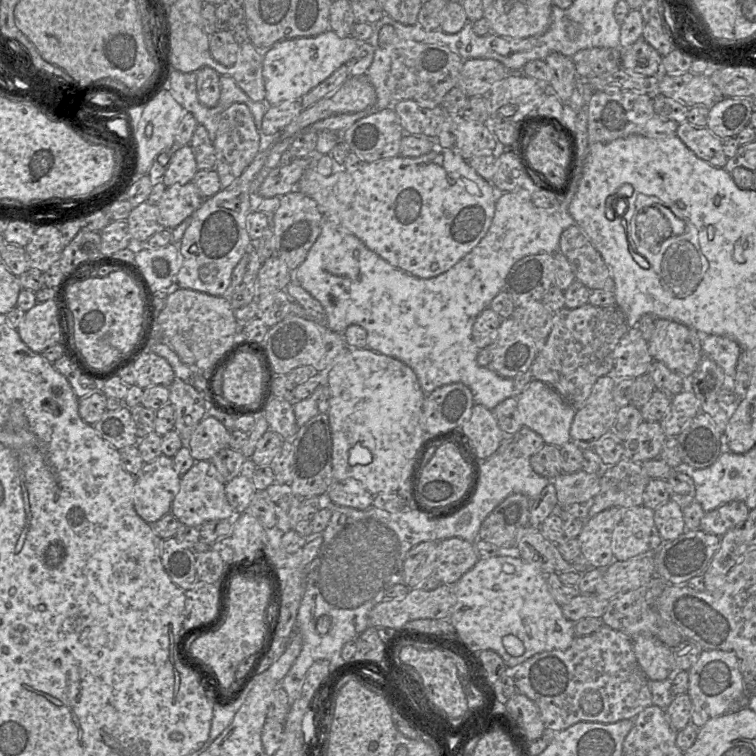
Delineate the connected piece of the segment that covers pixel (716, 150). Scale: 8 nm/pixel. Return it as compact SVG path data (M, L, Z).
M687 122L679 123L676 136L700 159L718 168L728 161L722 139L707 127L696 127Z

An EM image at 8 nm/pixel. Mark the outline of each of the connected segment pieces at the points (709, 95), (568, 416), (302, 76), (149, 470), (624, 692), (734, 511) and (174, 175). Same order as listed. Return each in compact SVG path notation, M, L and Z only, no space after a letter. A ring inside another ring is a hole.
M686 72L680 75L659 75L658 93L682 102L689 108L704 106L711 108L722 99L720 91L711 83L706 75Z
M534 379L515 397L524 427L539 434L546 444L561 447L571 441L570 429L576 408L568 404L550 385Z
M328 30L316 36L283 40L264 50L263 77L267 104L278 105L287 100L299 101L346 64L357 47L358 41L353 37L340 37L334 31Z
M162 454L155 460L144 463L135 478L133 504L136 513L145 522L154 523L171 512L181 480L172 457Z
M606 625L591 635L576 637L566 650L536 654L510 669L518 692L536 704L546 729L555 732L565 730L578 722L608 724L633 720L642 710L653 705L650 680L638 664L632 639Z
M742 501L725 503L705 513L700 529L721 537L731 529L742 527L749 512L750 508Z
M190 145L179 148L171 157L162 182L166 187L192 182L198 171L195 153Z

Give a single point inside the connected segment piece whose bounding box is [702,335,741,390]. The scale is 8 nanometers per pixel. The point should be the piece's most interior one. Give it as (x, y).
(724, 351)

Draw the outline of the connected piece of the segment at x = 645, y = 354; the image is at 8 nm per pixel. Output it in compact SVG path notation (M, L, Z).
M631 327L614 350L612 376L617 379L638 378L648 374L654 359L637 327Z

